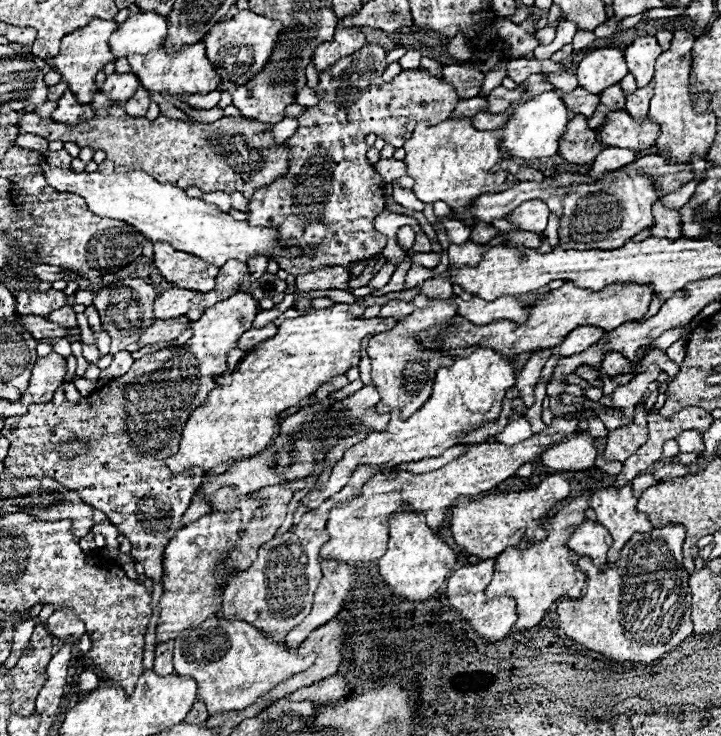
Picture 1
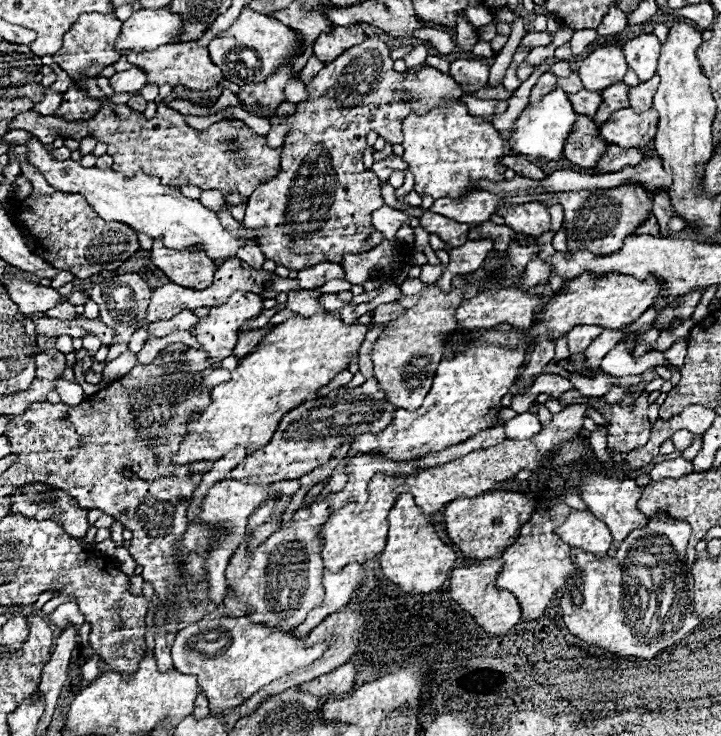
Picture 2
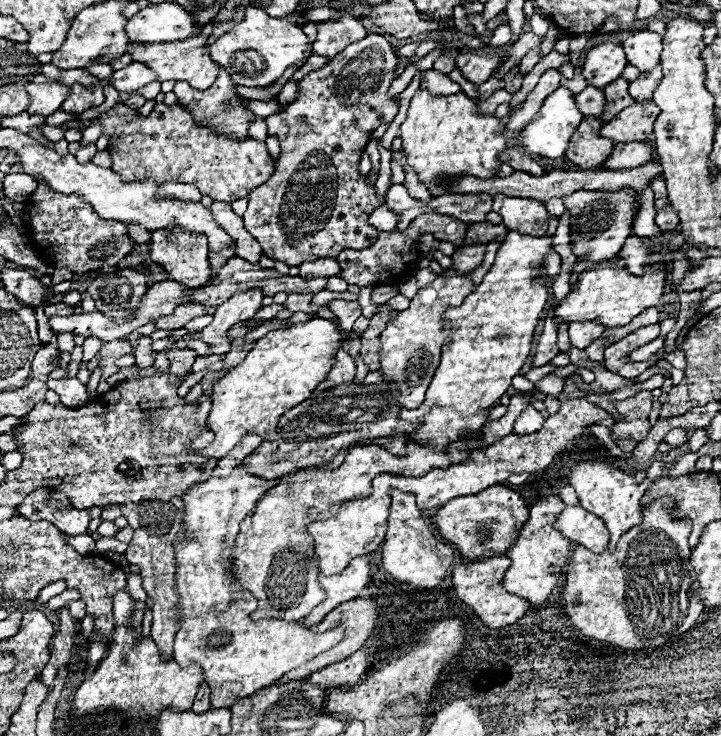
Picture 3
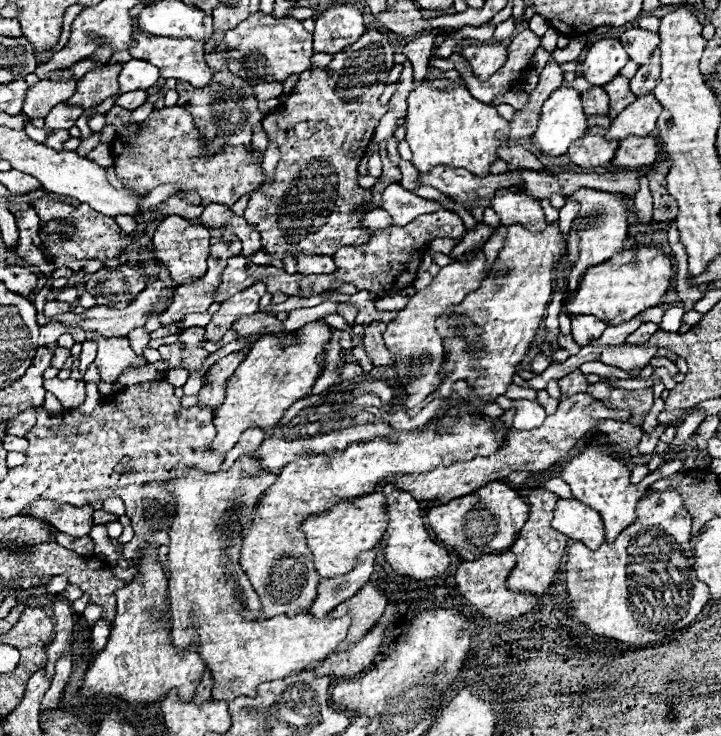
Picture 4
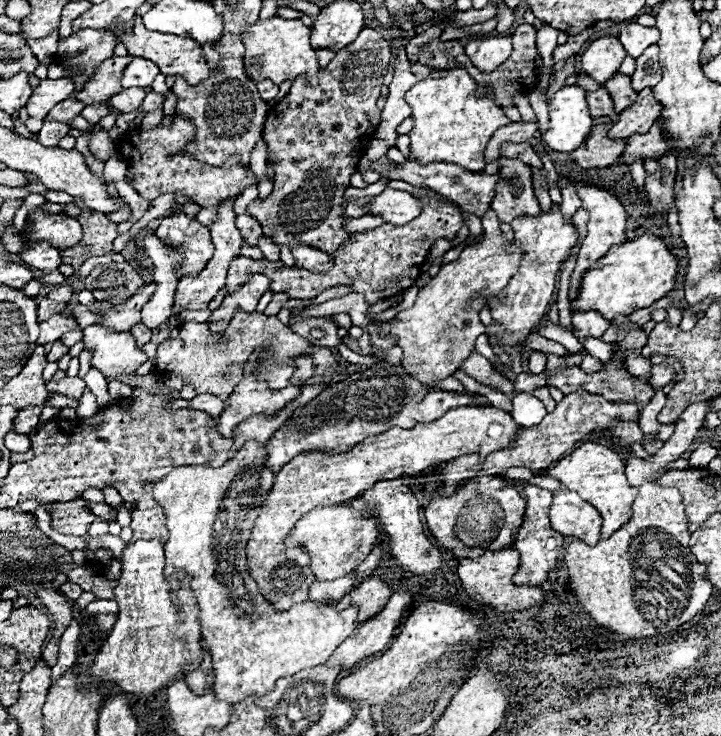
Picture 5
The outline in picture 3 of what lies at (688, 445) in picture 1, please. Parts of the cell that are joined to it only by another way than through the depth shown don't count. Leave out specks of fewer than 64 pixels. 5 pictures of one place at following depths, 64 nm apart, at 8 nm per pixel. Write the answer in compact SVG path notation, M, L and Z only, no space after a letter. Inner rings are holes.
M674 428L664 436L664 442L668 442L670 446L682 446L688 442L688 434L682 428Z

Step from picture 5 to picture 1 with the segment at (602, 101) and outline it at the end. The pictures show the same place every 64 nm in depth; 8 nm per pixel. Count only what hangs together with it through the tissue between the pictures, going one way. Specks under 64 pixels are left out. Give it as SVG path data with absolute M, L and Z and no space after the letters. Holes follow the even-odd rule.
M578 86L574 92L562 94L562 100L566 102L566 106L568 106L574 114L582 114L582 116L590 118L590 116L594 114L596 106L598 106L600 96L598 96L598 94L590 94L590 92L586 92L584 88Z

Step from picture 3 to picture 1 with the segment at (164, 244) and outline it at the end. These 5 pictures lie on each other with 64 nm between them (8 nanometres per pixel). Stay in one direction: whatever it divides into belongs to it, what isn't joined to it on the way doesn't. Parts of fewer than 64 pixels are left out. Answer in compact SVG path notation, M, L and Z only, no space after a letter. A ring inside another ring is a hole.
M154 244L154 264L168 282L196 292L214 288L214 278L218 274L218 266L206 264L198 256L178 252L168 244Z

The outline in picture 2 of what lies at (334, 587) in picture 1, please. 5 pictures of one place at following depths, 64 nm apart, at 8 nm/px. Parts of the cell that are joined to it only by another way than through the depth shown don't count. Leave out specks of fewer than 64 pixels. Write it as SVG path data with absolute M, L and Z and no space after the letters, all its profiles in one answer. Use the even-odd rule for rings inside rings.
M350 562L346 564L340 572L324 572L322 576L322 586L324 586L324 600L308 614L308 618L294 628L296 636L306 636L310 634L312 628L316 628L326 616L332 612L340 610L346 606L354 594L356 588L362 586L364 580L364 566L360 562Z

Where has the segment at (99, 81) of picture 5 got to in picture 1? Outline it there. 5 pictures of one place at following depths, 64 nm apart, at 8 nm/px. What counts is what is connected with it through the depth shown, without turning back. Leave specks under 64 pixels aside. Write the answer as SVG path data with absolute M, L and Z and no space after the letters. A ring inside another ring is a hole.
M66 90L60 96L58 108L52 112L52 120L64 122L70 126L88 122L92 118L94 118L94 106L92 104L78 104L78 100L74 100L74 94L70 90Z

